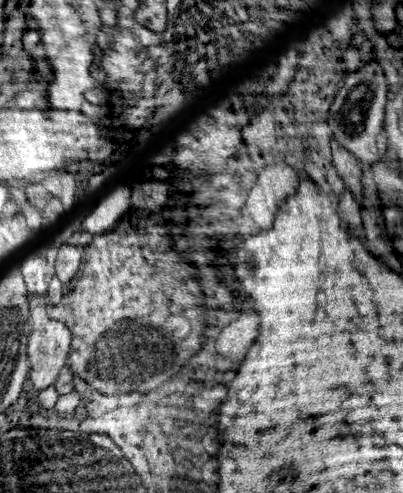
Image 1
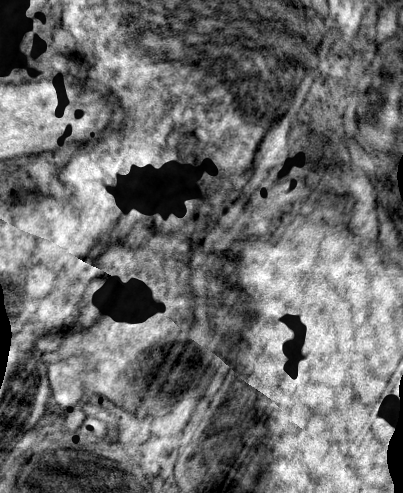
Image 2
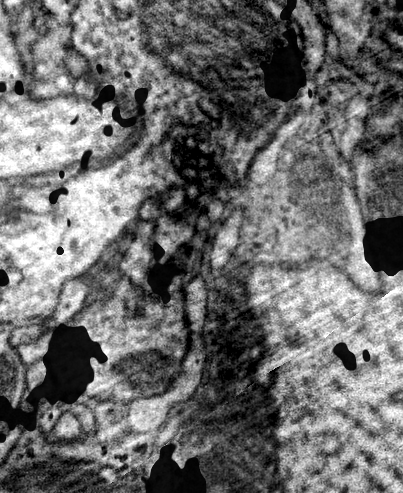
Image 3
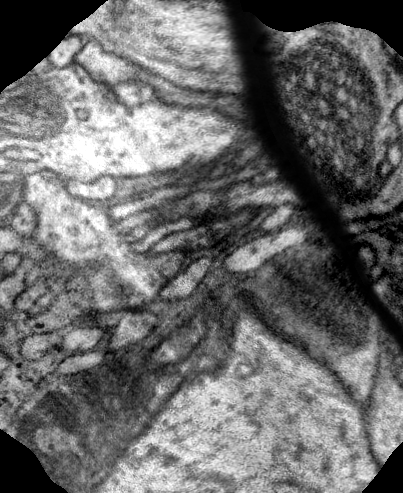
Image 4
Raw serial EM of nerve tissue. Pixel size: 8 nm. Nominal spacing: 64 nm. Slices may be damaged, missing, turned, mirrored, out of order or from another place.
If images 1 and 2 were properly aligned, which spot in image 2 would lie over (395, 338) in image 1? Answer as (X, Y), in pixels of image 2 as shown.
(377, 330)

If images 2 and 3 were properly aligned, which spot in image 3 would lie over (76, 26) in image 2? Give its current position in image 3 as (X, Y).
(86, 45)

